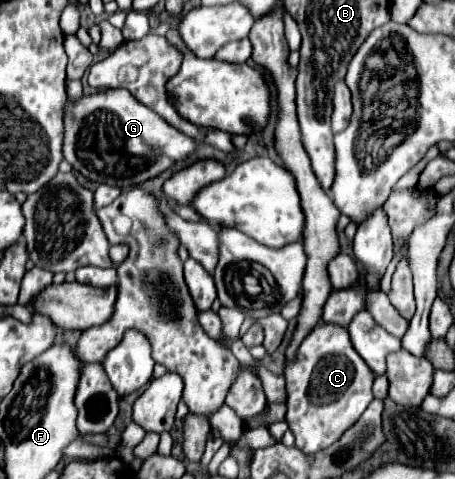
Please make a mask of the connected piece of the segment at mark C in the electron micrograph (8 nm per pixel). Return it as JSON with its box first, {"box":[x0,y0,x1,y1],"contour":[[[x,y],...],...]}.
{"box":[284,322,374,454],"contour":[[[320,322],[302,340],[294,354],[294,362],[284,370],[288,392],[286,422],[296,438],[296,448],[314,454],[334,444],[372,402],[374,372],[362,362],[350,346],[348,330],[342,326]]]}

